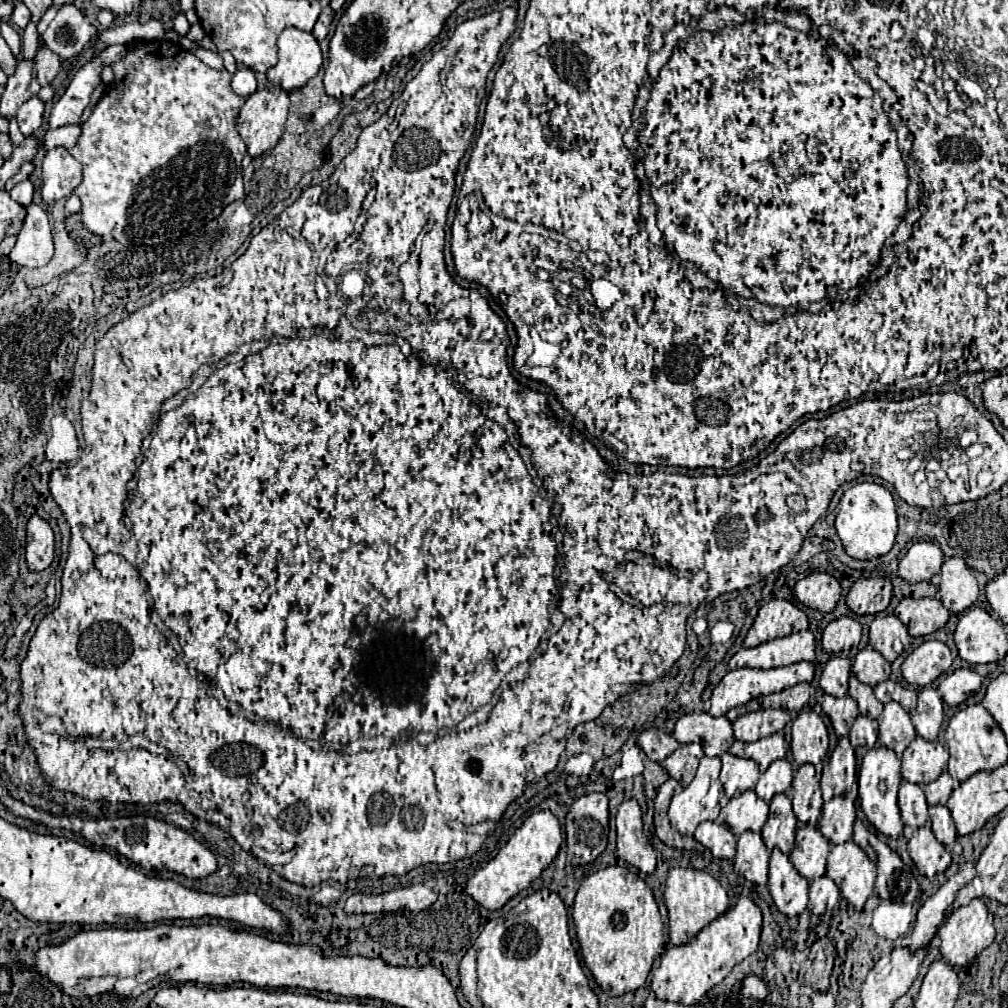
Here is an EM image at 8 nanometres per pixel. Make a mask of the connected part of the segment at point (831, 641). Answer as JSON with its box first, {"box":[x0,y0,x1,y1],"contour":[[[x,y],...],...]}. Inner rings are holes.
{"box":[822,617,862,653],"contour":[[[840,617],[822,631],[822,649],[826,653],[842,653],[858,647],[862,637],[862,625],[852,617]]]}

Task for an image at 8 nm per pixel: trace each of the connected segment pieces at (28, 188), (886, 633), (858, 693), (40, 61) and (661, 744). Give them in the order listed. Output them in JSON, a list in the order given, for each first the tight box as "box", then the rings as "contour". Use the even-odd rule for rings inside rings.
[{"box":[10,177,34,205],"contour":[[[30,177],[24,179],[24,181],[20,181],[20,183],[16,183],[14,189],[10,191],[12,199],[18,201],[18,203],[22,203],[22,205],[30,205],[32,203],[32,193],[34,193],[34,187],[32,187]]]},{"box":[870,615,910,661],"contour":[[[896,615],[876,617],[870,623],[870,647],[874,647],[886,661],[894,661],[898,655],[892,649],[894,639],[900,639],[904,647],[910,645],[910,637],[906,631],[906,625]]]},{"box":[848,675,884,719],"contour":[[[854,675],[850,677],[850,687],[848,687],[848,695],[858,703],[860,707],[860,713],[866,715],[866,717],[872,717],[872,719],[880,719],[882,715],[882,709],[884,705],[874,697],[872,693],[872,687],[860,683]]]},{"box":[34,47,60,87],"contour":[[[44,47],[44,49],[38,49],[36,65],[34,67],[38,69],[38,73],[36,73],[38,75],[38,81],[44,87],[44,85],[50,85],[52,79],[56,77],[56,73],[60,69],[60,59],[58,59],[58,55],[54,55],[52,51],[48,51]]]},{"box":[638,729,680,763],"contour":[[[648,729],[638,737],[638,747],[646,753],[650,761],[662,763],[668,755],[672,755],[680,747],[680,743],[668,733],[660,733],[658,729]]]}]

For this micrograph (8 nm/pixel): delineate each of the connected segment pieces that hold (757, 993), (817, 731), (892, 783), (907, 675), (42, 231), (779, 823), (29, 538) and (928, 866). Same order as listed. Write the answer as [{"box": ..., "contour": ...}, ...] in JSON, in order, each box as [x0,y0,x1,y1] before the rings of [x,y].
[{"box":[734,977,768,999],"contour":[[[746,977],[740,985],[740,989],[734,989],[738,991],[742,997],[756,997],[756,999],[764,999],[768,995],[768,985],[760,979],[760,977]]]},{"box":[792,711,828,765],"contour":[[[802,711],[792,723],[792,755],[798,765],[818,765],[828,753],[828,731],[820,715]]]},{"box":[858,747,904,837],"contour":[[[874,747],[864,755],[860,773],[858,773],[858,799],[866,819],[886,837],[900,837],[904,823],[898,809],[898,787],[900,787],[900,759],[888,747]]]},{"box":[902,641,952,687],"contour":[[[926,641],[902,663],[902,677],[910,685],[926,687],[952,665],[950,649],[942,641]]]},{"box":[10,205,54,267],"contour":[[[30,205],[22,231],[18,233],[16,245],[10,259],[22,267],[42,267],[54,255],[54,241],[48,223],[48,215],[42,207]]]},{"box":[762,793,796,853],"contour":[[[786,793],[776,795],[770,801],[770,817],[762,827],[762,839],[768,851],[778,847],[782,853],[790,853],[796,835],[796,815],[792,811],[792,801]]]},{"box":[26,515,54,571],"contour":[[[32,515],[26,525],[26,565],[30,571],[44,571],[54,559],[54,531],[50,525]]]},{"box":[908,825,950,879],"contour":[[[928,825],[914,831],[908,841],[908,855],[912,857],[916,869],[928,879],[944,873],[950,867],[950,853],[944,849],[942,843],[936,841]]]}]

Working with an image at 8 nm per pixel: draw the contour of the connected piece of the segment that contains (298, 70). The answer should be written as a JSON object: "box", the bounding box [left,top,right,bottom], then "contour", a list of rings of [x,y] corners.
{"box":[266,29,322,91],"contour":[[[284,29],[278,37],[278,63],[266,71],[266,79],[284,91],[306,85],[322,65],[322,51],[312,33]]]}

